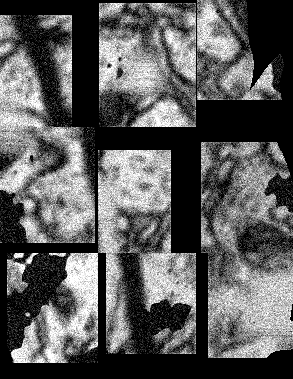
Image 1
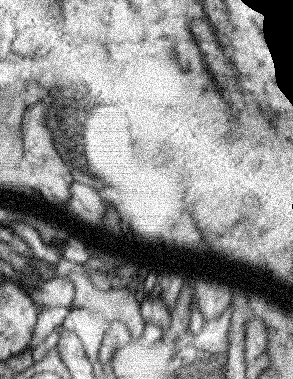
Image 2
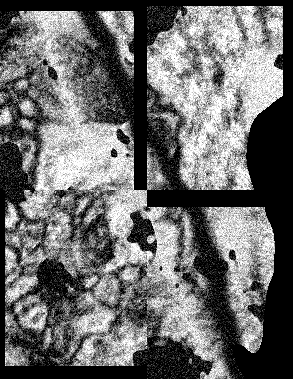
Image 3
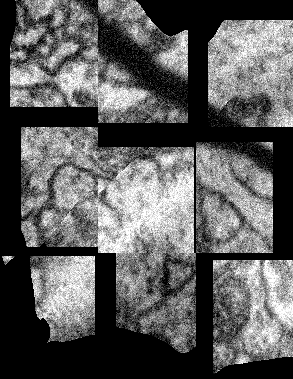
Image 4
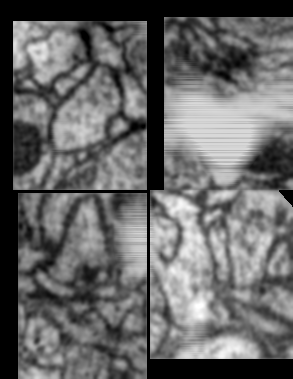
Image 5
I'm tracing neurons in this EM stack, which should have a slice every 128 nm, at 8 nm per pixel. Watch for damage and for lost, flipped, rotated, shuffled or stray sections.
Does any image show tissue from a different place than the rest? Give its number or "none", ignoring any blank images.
1

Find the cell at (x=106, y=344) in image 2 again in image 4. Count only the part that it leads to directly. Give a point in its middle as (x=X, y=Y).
(x=178, y=273)

